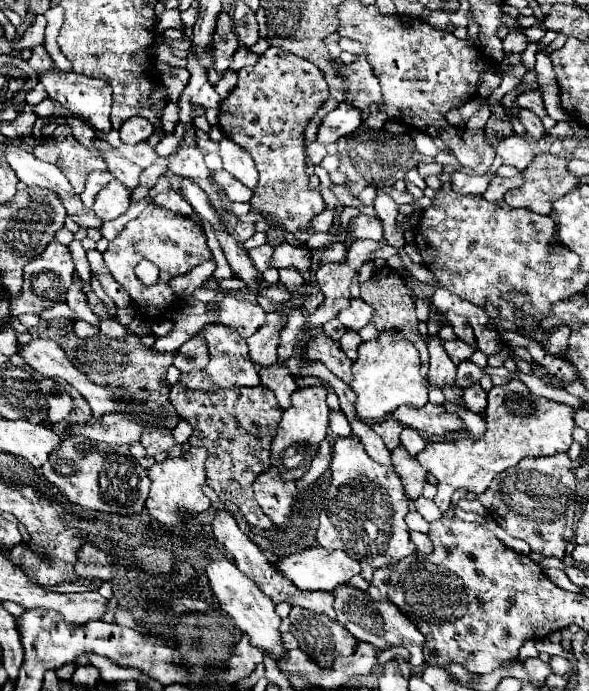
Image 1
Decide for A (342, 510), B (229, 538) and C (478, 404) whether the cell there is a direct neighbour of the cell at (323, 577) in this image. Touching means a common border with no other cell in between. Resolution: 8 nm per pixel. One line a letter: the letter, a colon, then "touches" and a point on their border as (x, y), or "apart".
A: touches (339, 549)
B: touches (296, 585)
C: apart

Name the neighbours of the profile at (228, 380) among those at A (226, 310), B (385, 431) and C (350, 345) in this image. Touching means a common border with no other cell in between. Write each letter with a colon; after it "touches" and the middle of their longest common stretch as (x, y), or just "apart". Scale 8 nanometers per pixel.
A: touches (230, 328)
B: apart
C: apart

